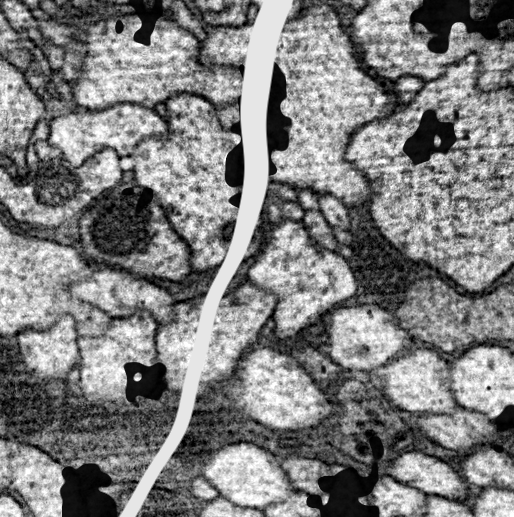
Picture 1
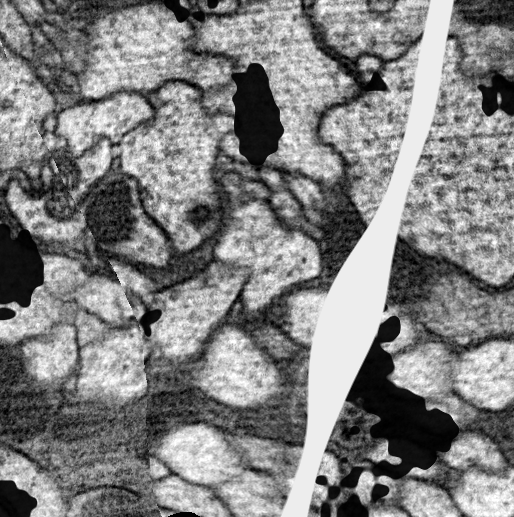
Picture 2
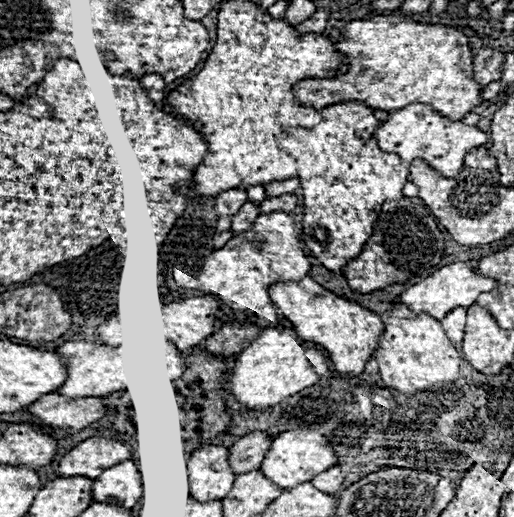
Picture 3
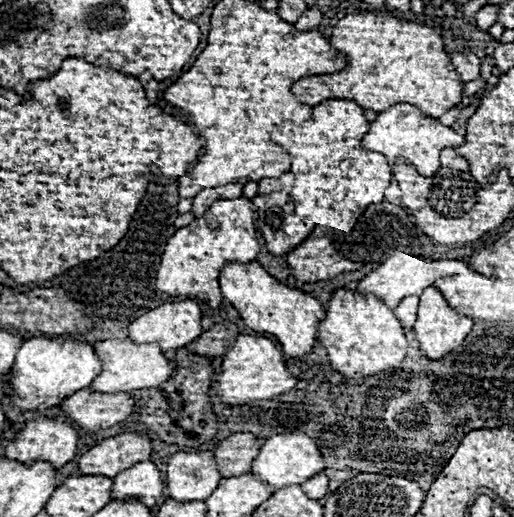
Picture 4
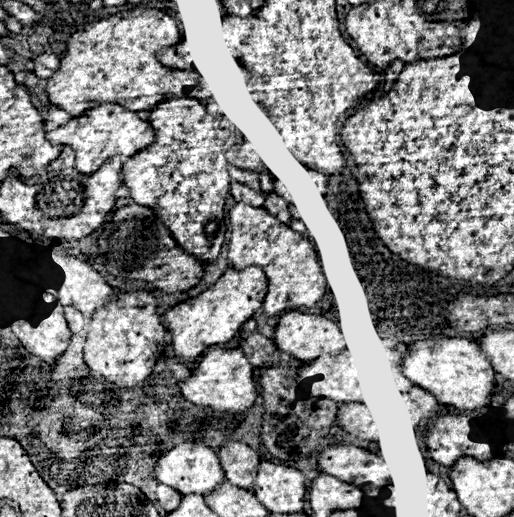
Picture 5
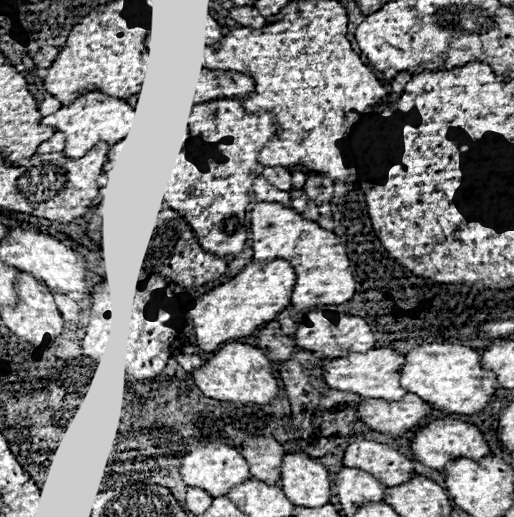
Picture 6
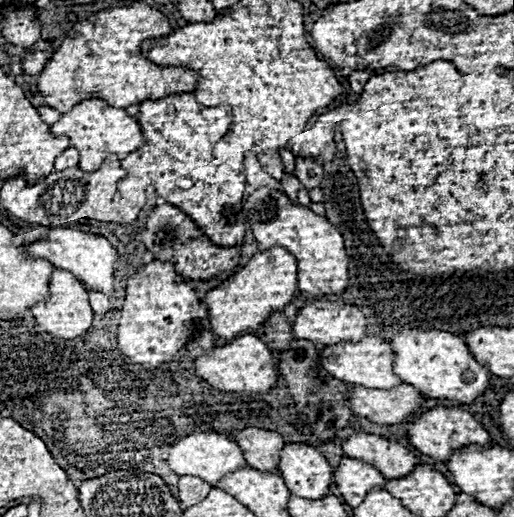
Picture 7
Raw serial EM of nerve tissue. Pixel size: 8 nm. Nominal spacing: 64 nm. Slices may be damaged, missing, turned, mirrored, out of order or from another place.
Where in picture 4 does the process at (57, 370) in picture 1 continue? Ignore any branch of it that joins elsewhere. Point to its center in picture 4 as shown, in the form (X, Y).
(438, 329)

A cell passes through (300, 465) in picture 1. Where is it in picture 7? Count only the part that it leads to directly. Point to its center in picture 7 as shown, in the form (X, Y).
(262, 449)

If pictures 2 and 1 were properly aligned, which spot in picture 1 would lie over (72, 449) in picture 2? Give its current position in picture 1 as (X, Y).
(83, 442)

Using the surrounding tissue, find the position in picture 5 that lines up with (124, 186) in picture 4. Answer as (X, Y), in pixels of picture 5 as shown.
(383, 188)

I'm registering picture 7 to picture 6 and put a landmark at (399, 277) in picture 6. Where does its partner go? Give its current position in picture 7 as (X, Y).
(395, 266)

